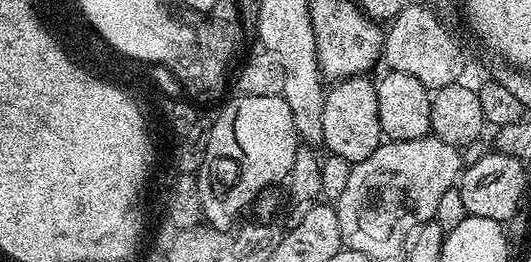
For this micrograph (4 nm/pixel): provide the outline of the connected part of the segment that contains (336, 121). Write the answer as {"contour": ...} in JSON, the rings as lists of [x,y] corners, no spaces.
{"contour":[[[356,75],[352,79],[333,82],[327,88],[322,109],[323,146],[333,155],[342,157],[351,165],[364,161],[381,145],[378,121],[378,93],[371,78]]]}

